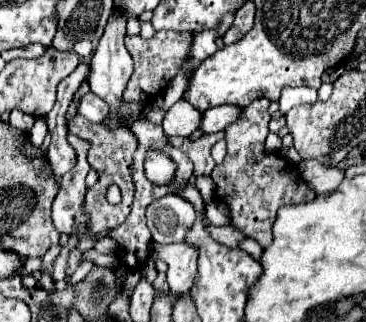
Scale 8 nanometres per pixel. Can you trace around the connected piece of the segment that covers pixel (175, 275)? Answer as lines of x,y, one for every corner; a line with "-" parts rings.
153,244
153,260
161,258
167,262
167,284
171,288
173,298
179,298
189,292
195,282
197,268
197,252
189,244

